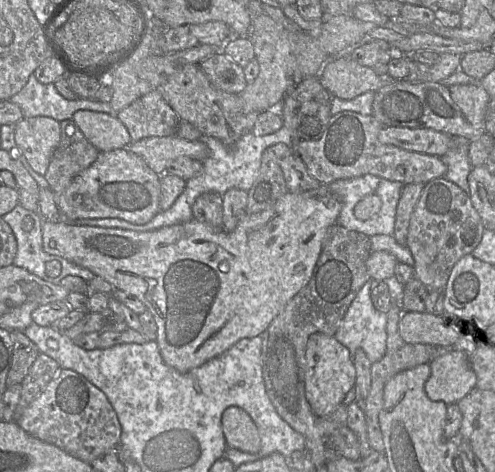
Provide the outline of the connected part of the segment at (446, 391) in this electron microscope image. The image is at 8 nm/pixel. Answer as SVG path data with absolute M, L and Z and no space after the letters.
M452 349L432 359L429 365L431 373L424 390L432 401L457 403L476 387L477 378L469 357L461 351Z

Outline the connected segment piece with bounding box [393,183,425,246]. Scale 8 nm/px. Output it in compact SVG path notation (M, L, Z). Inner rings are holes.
M411 183L403 185L396 209L396 220L393 237L398 244L404 246L407 241L411 215L421 196L425 184Z

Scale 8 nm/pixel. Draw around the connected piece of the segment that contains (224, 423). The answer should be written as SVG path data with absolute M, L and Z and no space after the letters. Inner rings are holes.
M230 406L221 416L221 426L227 447L242 452L257 453L261 447L258 428L243 409Z

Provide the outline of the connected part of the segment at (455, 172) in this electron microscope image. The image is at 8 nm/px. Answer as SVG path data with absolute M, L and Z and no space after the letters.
M454 137L455 146L453 146L441 160L447 167L444 178L458 185L469 196L468 175L473 168L468 158L468 147L471 141Z

